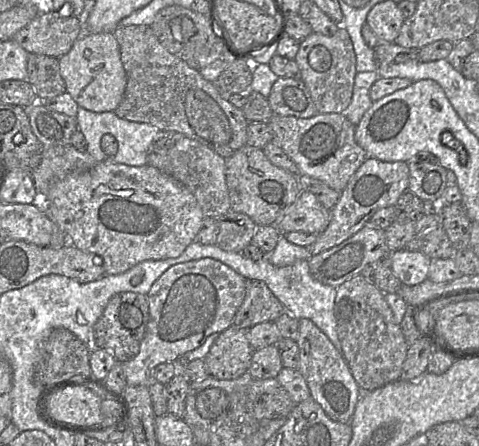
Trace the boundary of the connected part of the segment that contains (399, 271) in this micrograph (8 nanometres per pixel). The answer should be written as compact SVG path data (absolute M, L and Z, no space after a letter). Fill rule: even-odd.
M401 249L389 253L389 266L404 285L417 285L428 279L431 259L421 251Z

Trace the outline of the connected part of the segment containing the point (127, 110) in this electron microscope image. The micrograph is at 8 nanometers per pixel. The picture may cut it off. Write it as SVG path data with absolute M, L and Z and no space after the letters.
M118 26L113 33L127 75L123 99L114 110L118 117L182 133L224 159L247 144L249 122L242 109L223 98L213 82L206 80L199 70L170 53L160 43L151 26Z

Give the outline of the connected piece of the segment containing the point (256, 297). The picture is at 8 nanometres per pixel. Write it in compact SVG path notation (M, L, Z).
M247 280L245 298L233 318L233 326L249 329L259 323L274 322L285 312L284 306L261 280Z

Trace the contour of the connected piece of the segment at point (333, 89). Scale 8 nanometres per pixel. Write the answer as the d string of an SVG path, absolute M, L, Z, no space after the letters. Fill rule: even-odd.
M340 25L331 36L316 32L309 34L300 41L294 60L318 113L342 113L348 107L357 71L353 43L344 26Z

